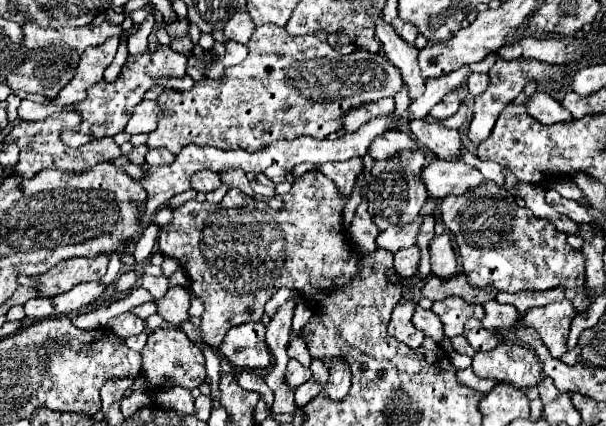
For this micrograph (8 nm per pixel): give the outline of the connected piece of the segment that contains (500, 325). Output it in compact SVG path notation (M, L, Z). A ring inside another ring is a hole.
M487 301L483 307L485 307L485 317L481 323L485 327L495 327L497 335L501 335L507 341L511 337L513 323L519 319L517 309L513 305L501 305L497 301Z

